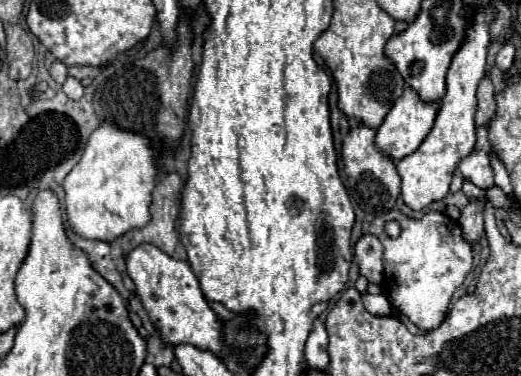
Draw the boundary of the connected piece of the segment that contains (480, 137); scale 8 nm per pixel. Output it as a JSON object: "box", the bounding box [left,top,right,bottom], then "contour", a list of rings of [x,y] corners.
{"box":[458,125,494,187],"contour":[[[480,125],[476,127],[474,151],[458,163],[458,171],[462,173],[464,179],[468,179],[478,187],[492,187],[494,173],[490,167],[490,155],[492,155],[492,149],[488,143],[488,127]]]}

